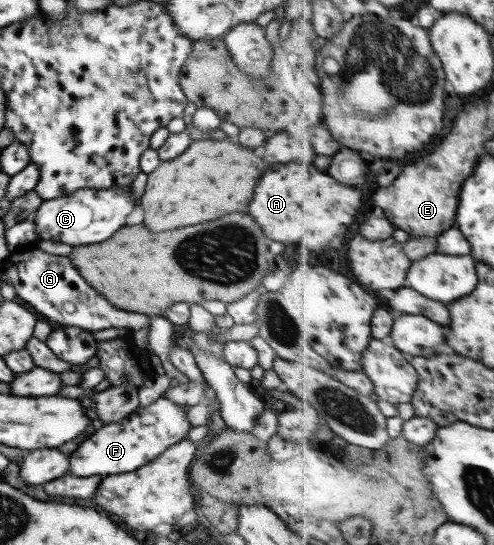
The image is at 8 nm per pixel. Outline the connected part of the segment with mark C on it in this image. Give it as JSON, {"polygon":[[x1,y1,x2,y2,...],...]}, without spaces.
{"polygon":[[115,186,105,190,83,188,59,198,41,201,31,222,35,226,37,241,51,240,71,247,95,244,107,240,117,228,121,228,127,214,133,212,133,196,128,188]]}

